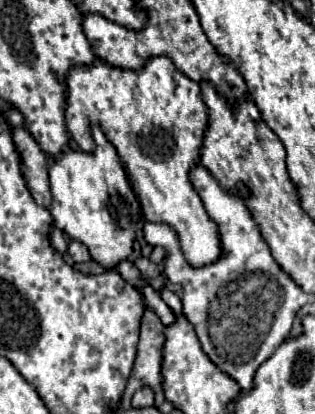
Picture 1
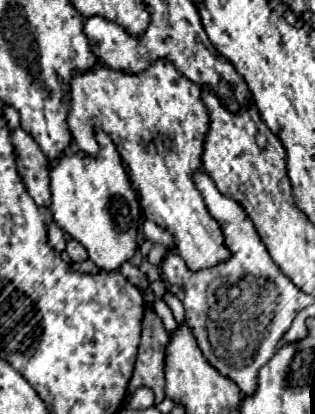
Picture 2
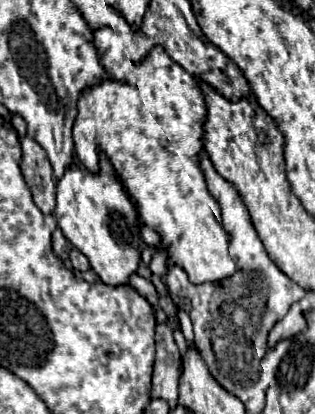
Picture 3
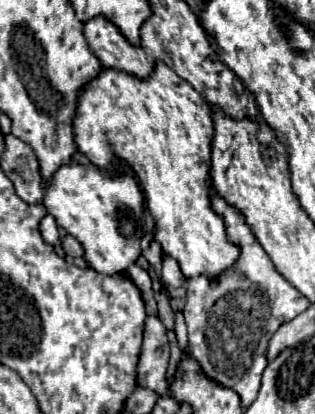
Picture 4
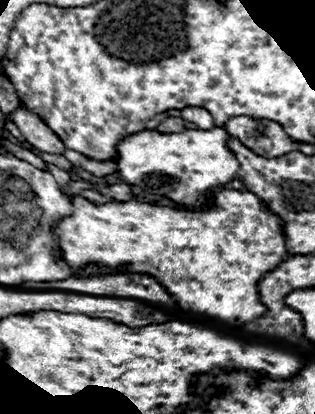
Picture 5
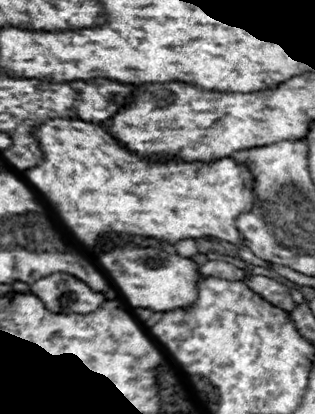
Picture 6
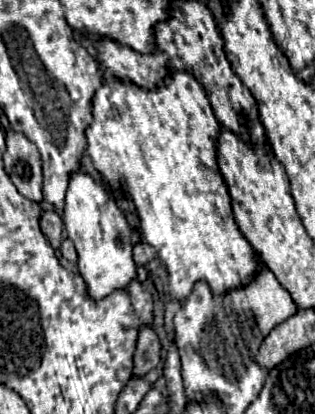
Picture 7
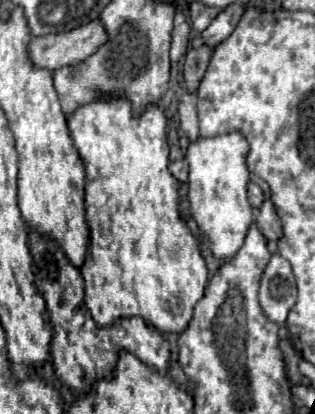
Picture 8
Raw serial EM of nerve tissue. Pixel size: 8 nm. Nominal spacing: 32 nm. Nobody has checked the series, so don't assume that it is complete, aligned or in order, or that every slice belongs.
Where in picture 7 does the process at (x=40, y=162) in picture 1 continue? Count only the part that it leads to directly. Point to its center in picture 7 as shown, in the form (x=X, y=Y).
(x=24, y=165)

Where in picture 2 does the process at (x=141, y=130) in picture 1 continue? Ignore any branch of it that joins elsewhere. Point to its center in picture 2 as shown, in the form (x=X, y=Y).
(x=157, y=119)

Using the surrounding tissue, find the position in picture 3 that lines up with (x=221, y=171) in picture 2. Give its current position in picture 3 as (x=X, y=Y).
(x=221, y=151)

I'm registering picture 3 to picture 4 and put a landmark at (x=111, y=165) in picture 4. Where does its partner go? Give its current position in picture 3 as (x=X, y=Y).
(x=102, y=173)

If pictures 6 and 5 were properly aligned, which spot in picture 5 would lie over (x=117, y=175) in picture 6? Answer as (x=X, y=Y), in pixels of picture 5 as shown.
(x=183, y=266)

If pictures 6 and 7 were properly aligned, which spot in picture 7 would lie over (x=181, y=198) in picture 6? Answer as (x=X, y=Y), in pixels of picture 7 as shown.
(x=194, y=220)

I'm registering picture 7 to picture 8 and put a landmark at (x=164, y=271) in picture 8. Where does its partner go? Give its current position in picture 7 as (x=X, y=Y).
(x=133, y=144)

